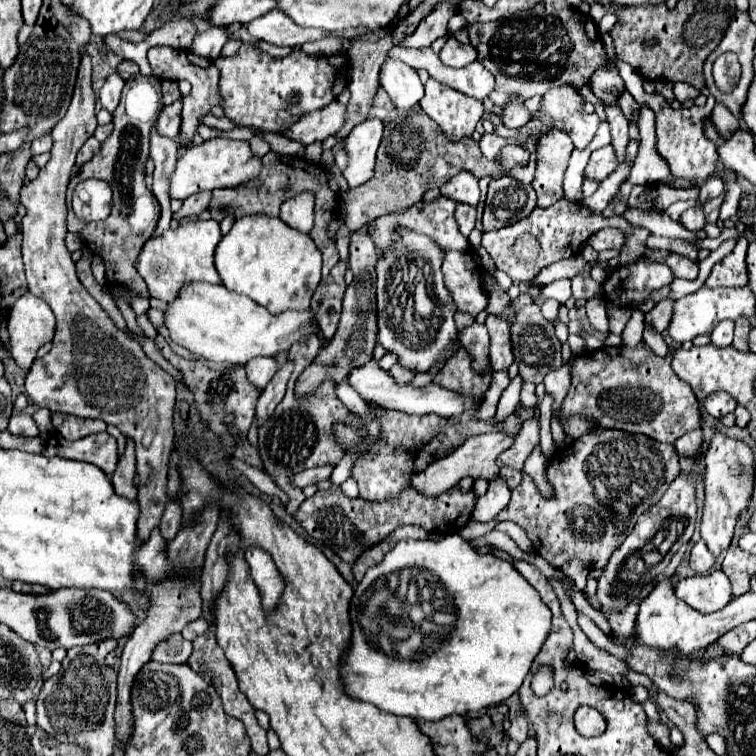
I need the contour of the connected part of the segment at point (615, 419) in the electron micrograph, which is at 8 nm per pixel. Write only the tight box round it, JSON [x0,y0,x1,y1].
[562,343,702,443]

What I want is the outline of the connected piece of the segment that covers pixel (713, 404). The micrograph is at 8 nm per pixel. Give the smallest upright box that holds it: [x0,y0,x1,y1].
[704,391,736,417]

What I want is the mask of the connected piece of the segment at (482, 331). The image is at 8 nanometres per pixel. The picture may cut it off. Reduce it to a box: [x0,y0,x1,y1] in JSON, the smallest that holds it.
[460,323,488,369]

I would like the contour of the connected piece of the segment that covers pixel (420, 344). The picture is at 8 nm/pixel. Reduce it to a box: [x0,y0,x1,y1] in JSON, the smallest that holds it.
[378,231,456,371]

